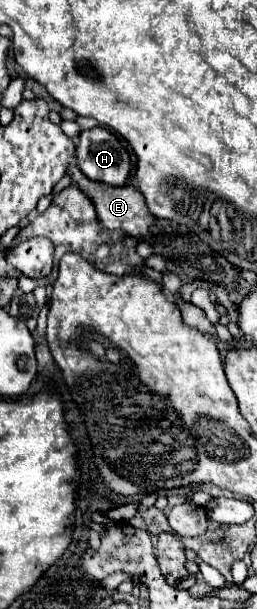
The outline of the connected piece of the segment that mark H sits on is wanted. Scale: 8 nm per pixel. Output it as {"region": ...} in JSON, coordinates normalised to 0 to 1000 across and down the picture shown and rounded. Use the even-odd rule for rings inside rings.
{"region":[[[401,207],[315,213],[292,253],[300,273],[346,296],[479,305],[502,292],[510,263],[479,233]]]}

